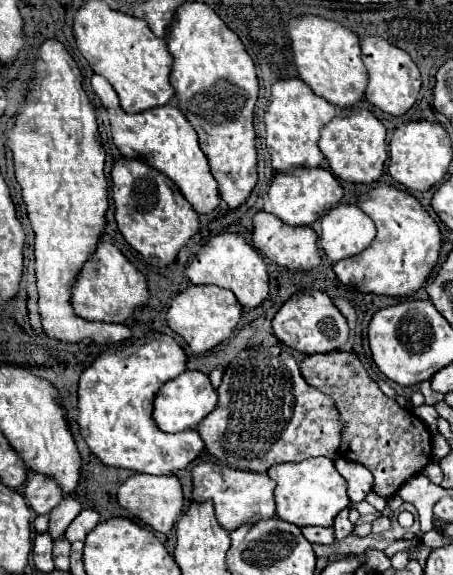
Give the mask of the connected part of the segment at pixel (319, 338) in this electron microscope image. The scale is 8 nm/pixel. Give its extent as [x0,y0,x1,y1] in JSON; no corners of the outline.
[273,293,349,355]

